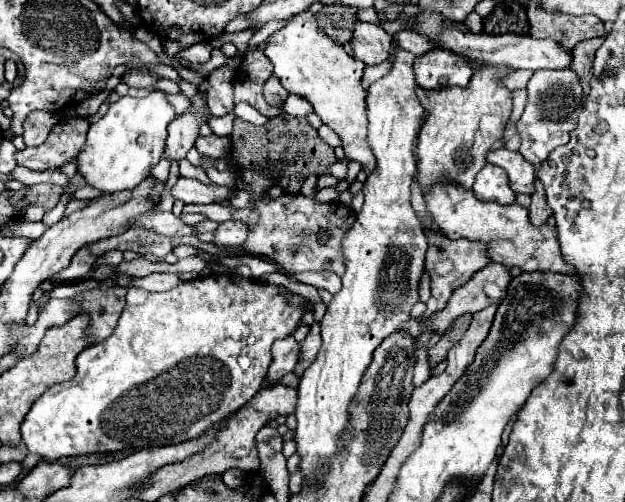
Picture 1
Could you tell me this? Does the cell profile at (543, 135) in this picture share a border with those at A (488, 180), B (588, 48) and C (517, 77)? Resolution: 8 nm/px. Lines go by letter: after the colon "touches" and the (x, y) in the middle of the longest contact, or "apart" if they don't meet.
A: apart
B: touches (579, 80)
C: touches (528, 80)

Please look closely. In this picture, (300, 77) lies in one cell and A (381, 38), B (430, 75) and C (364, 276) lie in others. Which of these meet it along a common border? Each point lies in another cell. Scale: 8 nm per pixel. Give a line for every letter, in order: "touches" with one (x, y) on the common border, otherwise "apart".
A: touches (359, 60)
B: apart
C: touches (367, 132)

